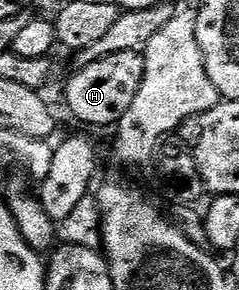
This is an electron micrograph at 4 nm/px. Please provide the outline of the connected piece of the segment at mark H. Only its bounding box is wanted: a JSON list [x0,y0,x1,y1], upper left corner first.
[64,50,144,128]

